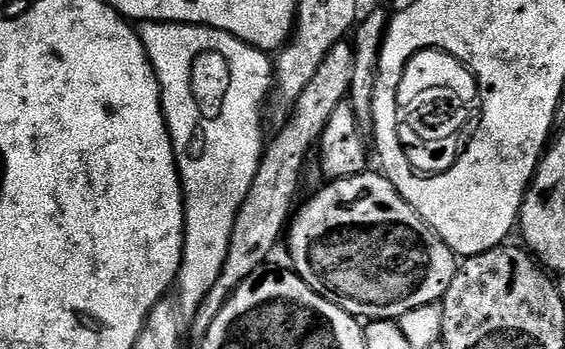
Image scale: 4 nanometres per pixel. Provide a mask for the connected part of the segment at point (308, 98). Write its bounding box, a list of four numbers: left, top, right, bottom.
[200,43,354,319]

